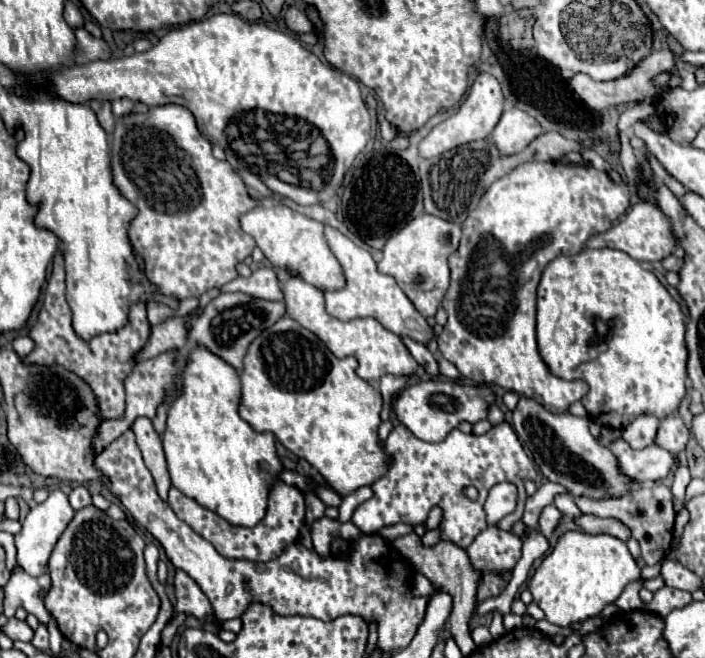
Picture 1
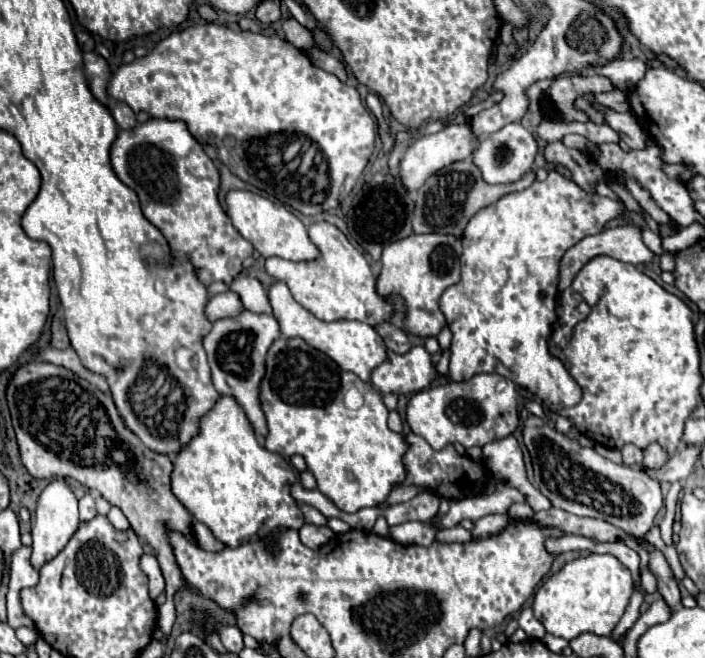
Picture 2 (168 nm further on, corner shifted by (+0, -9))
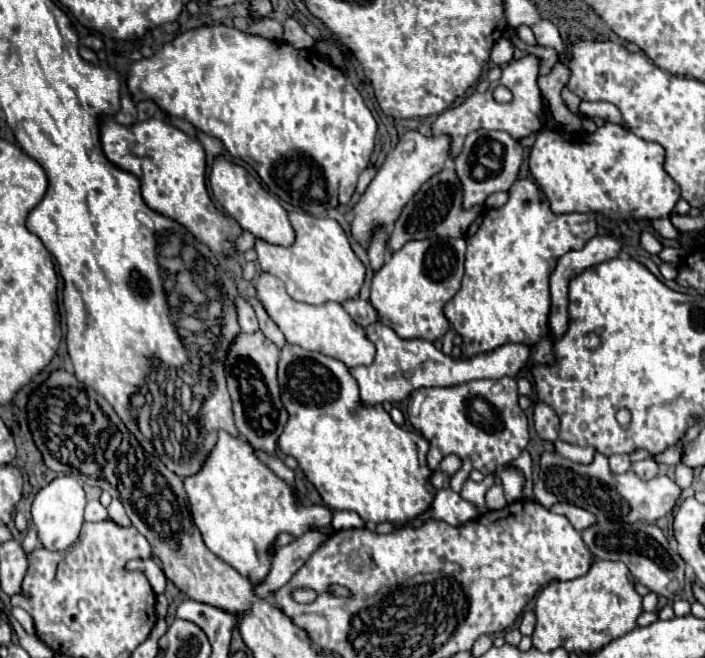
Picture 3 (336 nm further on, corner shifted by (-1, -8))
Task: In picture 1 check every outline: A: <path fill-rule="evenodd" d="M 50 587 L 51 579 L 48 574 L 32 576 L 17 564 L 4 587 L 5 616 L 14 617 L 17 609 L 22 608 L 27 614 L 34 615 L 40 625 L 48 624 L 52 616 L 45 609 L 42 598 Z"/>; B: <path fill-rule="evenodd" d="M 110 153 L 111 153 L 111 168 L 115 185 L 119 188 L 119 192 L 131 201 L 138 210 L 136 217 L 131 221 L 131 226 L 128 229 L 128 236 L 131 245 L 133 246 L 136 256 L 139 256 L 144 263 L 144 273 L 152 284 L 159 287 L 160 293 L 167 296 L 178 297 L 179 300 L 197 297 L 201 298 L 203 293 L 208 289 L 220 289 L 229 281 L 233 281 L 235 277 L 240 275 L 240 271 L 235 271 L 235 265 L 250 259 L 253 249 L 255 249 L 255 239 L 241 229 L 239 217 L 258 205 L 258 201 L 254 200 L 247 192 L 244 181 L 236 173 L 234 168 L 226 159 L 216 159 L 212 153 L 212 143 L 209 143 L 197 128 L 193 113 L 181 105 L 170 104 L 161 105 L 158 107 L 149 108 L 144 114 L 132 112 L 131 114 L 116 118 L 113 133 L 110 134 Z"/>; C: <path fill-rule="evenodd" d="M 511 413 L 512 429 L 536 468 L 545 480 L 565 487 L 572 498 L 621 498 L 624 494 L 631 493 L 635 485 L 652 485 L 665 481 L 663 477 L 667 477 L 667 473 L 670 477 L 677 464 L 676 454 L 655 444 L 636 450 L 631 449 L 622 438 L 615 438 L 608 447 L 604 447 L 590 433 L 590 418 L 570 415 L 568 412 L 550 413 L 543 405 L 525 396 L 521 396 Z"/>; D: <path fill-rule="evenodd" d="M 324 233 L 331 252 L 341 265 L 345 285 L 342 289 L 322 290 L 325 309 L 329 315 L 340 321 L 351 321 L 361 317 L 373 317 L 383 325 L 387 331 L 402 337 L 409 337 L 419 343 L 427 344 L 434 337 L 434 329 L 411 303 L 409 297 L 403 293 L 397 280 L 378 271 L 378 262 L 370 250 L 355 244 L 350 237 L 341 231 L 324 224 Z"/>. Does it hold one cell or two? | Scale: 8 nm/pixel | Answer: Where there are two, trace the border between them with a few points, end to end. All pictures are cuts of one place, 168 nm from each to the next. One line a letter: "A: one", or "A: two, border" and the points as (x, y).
A: one
B: one
C: two, border (608, 447), (618, 461), (619, 469), (635, 484)
D: one

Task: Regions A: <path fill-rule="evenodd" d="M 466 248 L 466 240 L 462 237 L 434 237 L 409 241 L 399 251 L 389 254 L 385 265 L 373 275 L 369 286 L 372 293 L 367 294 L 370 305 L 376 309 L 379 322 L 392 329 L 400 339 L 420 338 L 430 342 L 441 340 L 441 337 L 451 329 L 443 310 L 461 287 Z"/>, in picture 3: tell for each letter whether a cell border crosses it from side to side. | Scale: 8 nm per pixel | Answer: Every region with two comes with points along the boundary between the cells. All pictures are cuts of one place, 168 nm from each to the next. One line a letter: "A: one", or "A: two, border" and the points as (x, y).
A: one

